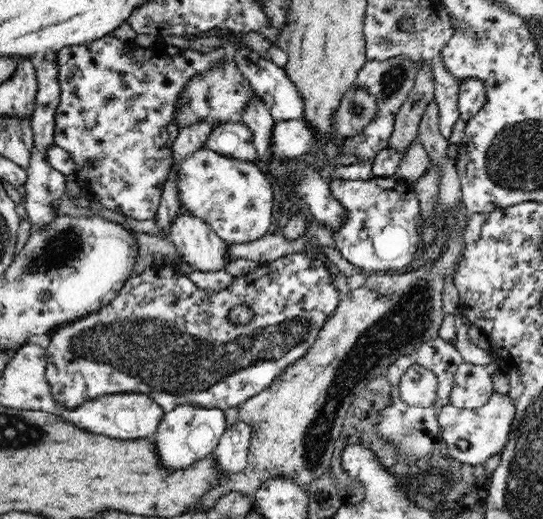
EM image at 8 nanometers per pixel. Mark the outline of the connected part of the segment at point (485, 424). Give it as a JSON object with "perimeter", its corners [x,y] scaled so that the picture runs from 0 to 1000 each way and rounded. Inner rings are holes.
{"perimeter":[[[908,755],[893,780],[875,788],[843,786],[829,776],[805,790],[812,842],[825,859],[825,879],[843,884],[855,898],[891,894],[901,881],[924,873],[937,852],[941,815],[948,807],[948,775],[937,761]],[[856,846],[864,854],[860,869],[849,869],[842,852]]]}

